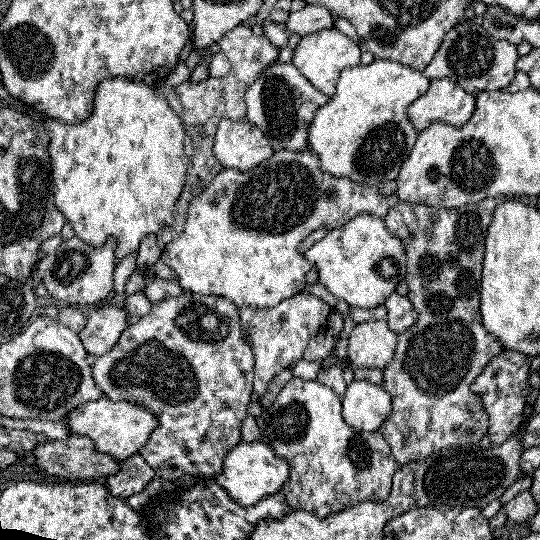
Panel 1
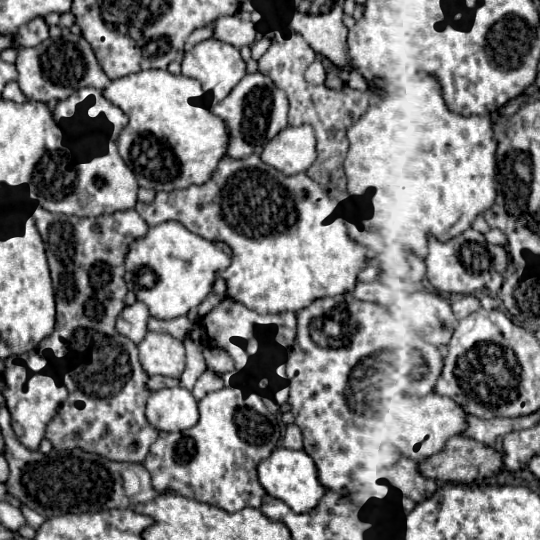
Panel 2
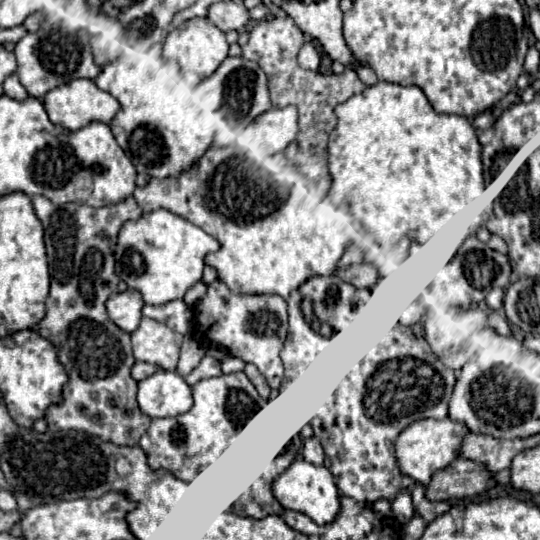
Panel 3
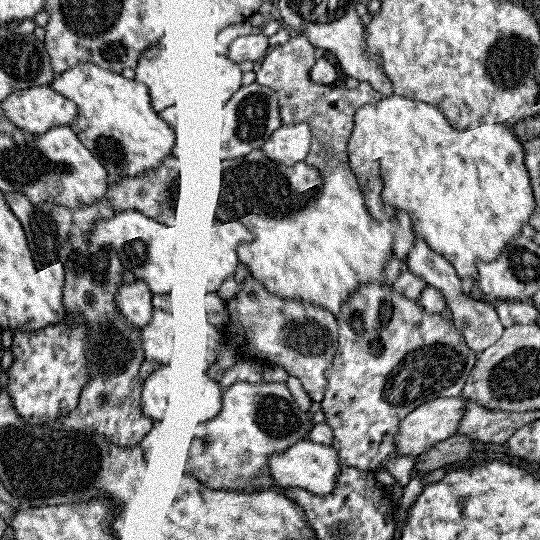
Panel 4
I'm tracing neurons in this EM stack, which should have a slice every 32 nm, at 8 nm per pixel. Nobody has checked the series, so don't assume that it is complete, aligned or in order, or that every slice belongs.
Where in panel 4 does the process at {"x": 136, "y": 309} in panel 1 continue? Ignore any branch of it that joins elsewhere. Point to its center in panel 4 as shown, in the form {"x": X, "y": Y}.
{"x": 431, "y": 301}

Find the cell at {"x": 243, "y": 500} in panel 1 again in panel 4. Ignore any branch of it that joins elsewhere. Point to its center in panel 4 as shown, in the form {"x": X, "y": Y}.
{"x": 304, "y": 464}

